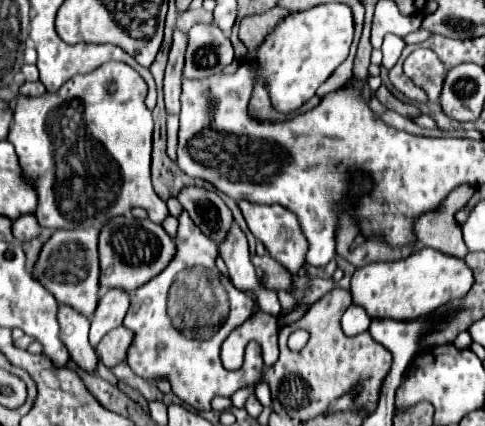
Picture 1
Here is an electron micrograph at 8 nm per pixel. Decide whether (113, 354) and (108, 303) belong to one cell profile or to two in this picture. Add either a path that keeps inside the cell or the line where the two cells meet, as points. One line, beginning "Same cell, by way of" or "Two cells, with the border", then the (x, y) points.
Two cells, with the border (95, 347), (97, 347), (97, 344), (99, 344), (99, 342), (103, 339), (103, 336), (106, 336), (109, 332), (111, 332), (112, 329), (122, 326)

